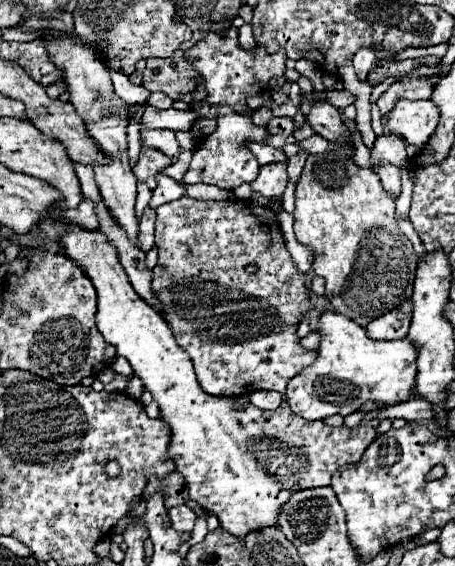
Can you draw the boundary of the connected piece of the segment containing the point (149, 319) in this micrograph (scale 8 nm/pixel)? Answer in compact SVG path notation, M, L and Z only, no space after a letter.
M69 225L65 229L65 235L59 239L59 245L65 257L75 261L97 289L95 321L103 339L117 349L117 355L125 357L131 363L133 373L143 381L143 387L151 391L153 399L157 401L163 421L169 423L173 433L169 455L175 461L177 471L189 483L189 499L197 501L203 509L215 513L225 531L241 539L251 529L259 529L261 525L275 525L277 513L281 511L281 505L289 499L289 495L309 487L331 485L331 475L339 467L357 463L367 445L377 437L377 419L357 427L329 427L319 419L305 421L303 417L297 417L285 401L277 411L263 411L251 403L245 409L237 409L237 399L233 397L209 397L209 393L205 393L197 383L191 357L181 351L165 319L151 305L141 301L141 297L129 285L129 279L125 277L125 271L119 263L117 249L109 243L109 239L101 231L87 231L79 225Z

